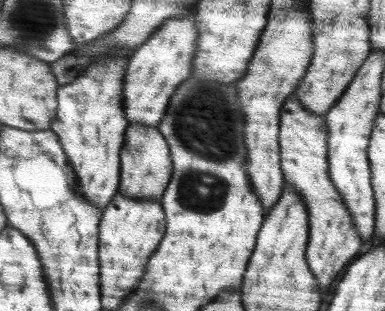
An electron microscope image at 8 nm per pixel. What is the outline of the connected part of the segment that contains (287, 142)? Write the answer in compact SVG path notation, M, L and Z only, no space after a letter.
M289 97L281 107L279 123L279 144L280 144L280 165L284 182L286 185L295 187L309 209L311 222L311 251L306 251L306 259L311 259L311 271L317 277L321 295L326 295L329 283L341 273L341 269L357 255L357 251L363 245L362 235L359 234L354 217L347 208L345 200L338 188L333 185L329 178L328 137L327 120L325 114L315 114L302 106L302 103L295 97Z

